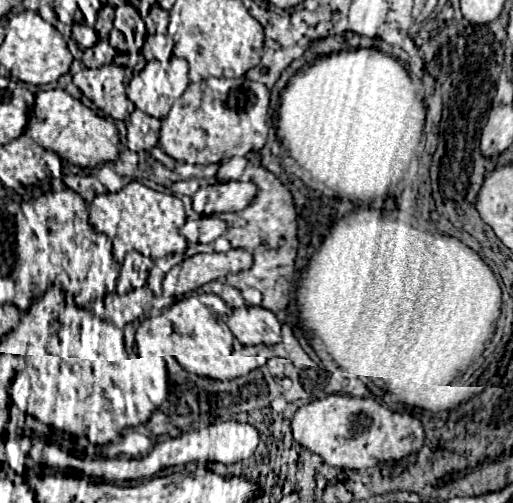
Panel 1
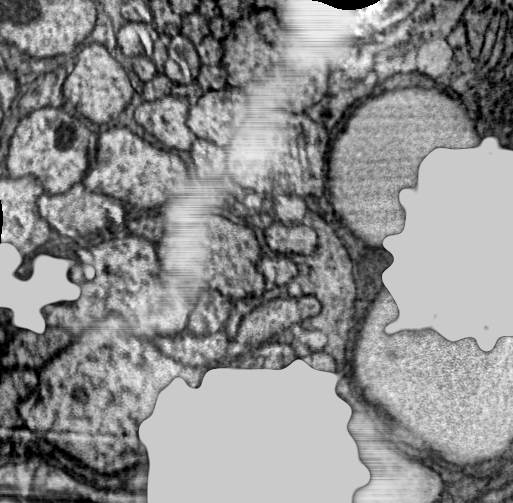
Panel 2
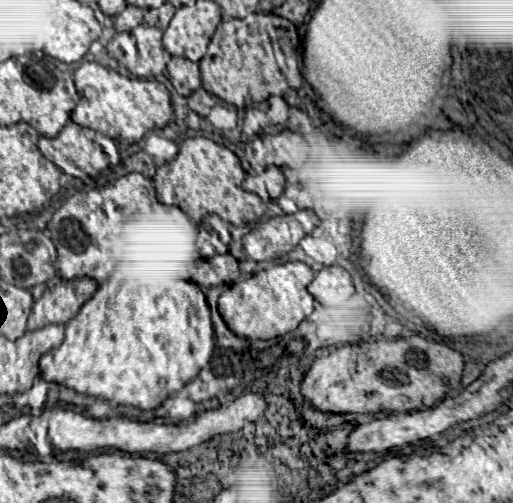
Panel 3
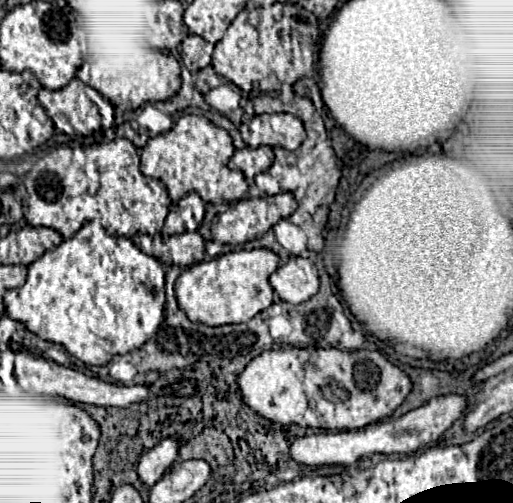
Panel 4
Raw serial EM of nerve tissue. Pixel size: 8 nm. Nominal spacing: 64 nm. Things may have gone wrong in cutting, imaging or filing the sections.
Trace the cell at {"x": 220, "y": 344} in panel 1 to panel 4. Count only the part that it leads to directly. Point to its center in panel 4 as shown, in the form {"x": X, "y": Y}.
{"x": 232, "y": 289}

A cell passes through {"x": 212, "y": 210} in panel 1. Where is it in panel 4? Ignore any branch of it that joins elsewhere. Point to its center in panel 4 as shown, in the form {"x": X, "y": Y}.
{"x": 284, "y": 131}

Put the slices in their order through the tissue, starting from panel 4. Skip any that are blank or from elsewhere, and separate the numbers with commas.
4, 3, 2, 1

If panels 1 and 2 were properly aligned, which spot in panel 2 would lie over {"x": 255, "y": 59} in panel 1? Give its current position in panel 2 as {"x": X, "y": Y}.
{"x": 317, "y": 96}

